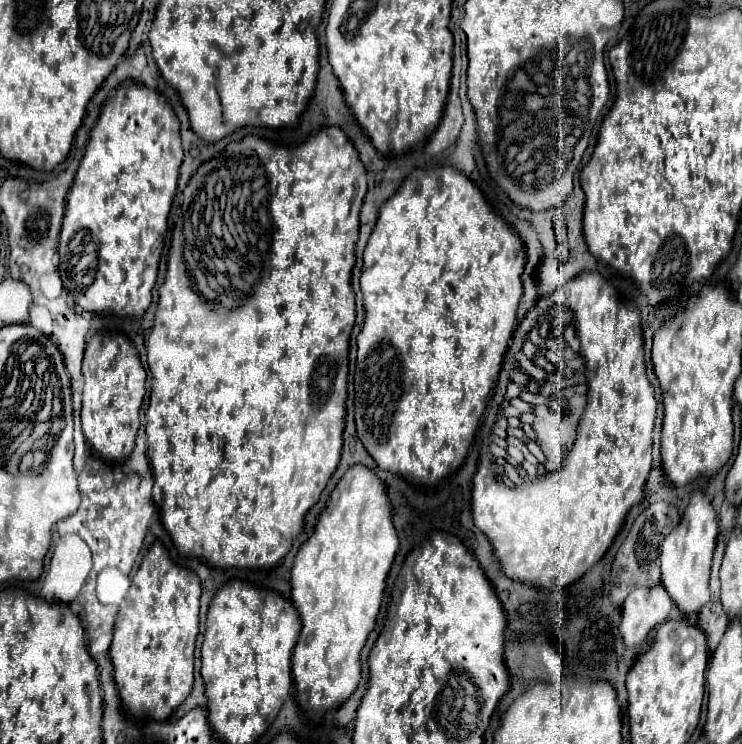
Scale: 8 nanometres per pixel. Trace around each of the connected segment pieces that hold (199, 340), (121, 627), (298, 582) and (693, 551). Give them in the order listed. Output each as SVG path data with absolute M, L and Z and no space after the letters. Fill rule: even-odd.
M339 127L321 129L319 133L311 135L309 141L305 141L297 149L287 149L287 147L279 149L265 139L249 137L249 139L243 139L241 143L231 143L219 159L211 159L211 161L203 163L183 191L185 199L183 199L181 213L179 213L179 217L175 221L175 229L173 229L173 241L171 241L169 261L167 261L167 275L165 275L165 283L159 287L159 303L157 303L157 311L155 311L155 323L153 323L149 339L147 339L147 359L149 359L149 369L151 369L153 379L151 379L151 401L149 401L147 425L145 425L147 457L149 457L149 463L151 463L151 469L153 469L153 477L155 477L153 499L155 499L157 507L161 509L161 519L163 519L165 529L173 537L173 543L175 543L179 555L183 555L183 557L199 557L199 559L207 561L211 567L217 567L217 569L229 569L229 567L273 569L273 567L281 565L283 557L291 549L293 539L305 527L307 511L319 501L319 495L323 493L329 477L335 473L335 469L339 465L341 445L343 445L343 429L345 429L345 399L347 399L347 371L349 371L345 363L347 363L347 353L349 353L349 335L351 335L351 329L353 329L353 323L355 323L355 293L353 293L353 287L351 287L351 271L353 271L353 265L355 265L355 241L357 241L357 233L359 233L359 211L361 211L363 197L367 193L365 167L357 157L359 155L357 155L355 147L351 145L347 135ZM209 263L215 263L213 271L209 269Z
M155 541L119 607L109 647L113 681L127 715L145 715L155 721L167 719L191 693L193 651L199 633L199 595L199 577L173 563L167 549Z
M355 465L337 483L329 505L319 515L313 535L301 545L295 557L291 571L291 599L301 619L301 633L293 649L293 681L295 699L301 711L309 715L313 723L321 721L329 709L343 705L355 693L361 681L361 651L365 647L367 635L375 627L383 601L385 579L399 549L391 515L393 511L383 481L371 469Z
M693 493L679 527L667 535L661 547L661 571L663 571L661 583L685 617L695 619L701 607L711 599L709 571L715 551L715 539L717 539L717 521L711 497L705 493Z

